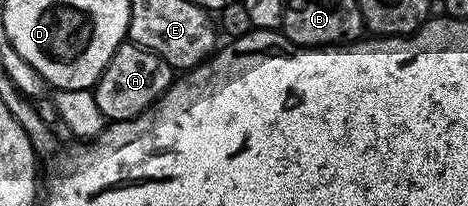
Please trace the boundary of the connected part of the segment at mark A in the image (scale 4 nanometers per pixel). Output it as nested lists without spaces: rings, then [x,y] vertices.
[[[125,40],[113,52],[103,75],[93,87],[97,108],[101,108],[104,119],[124,122],[144,114],[162,94],[171,87],[173,71],[171,65],[153,52],[141,48],[136,42]]]

